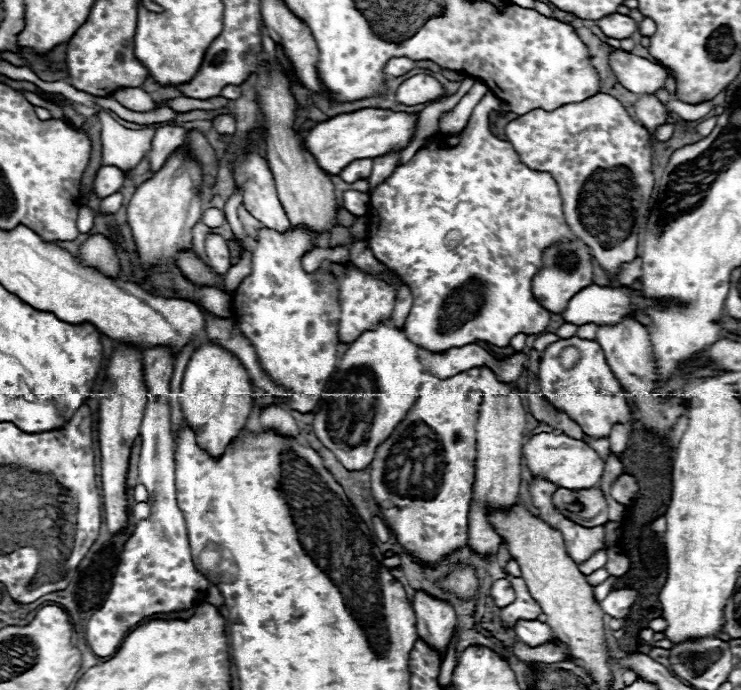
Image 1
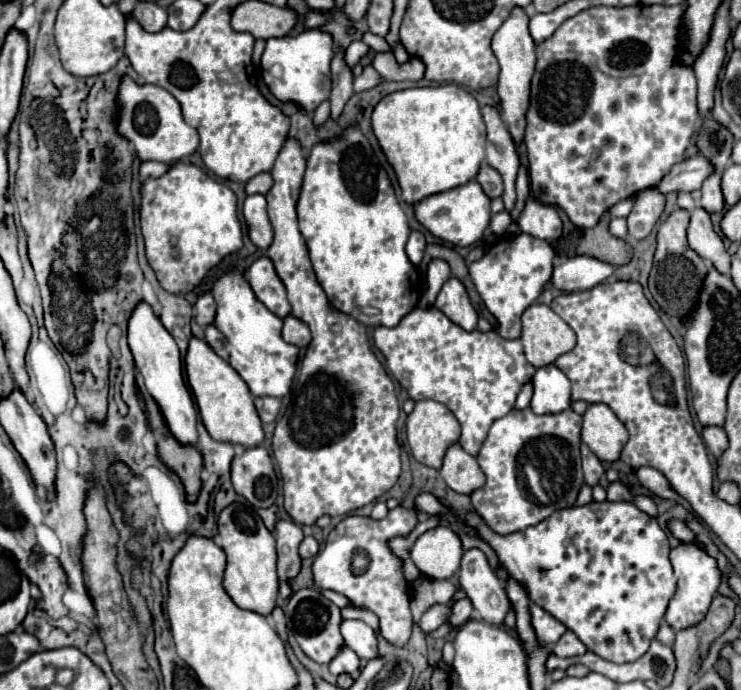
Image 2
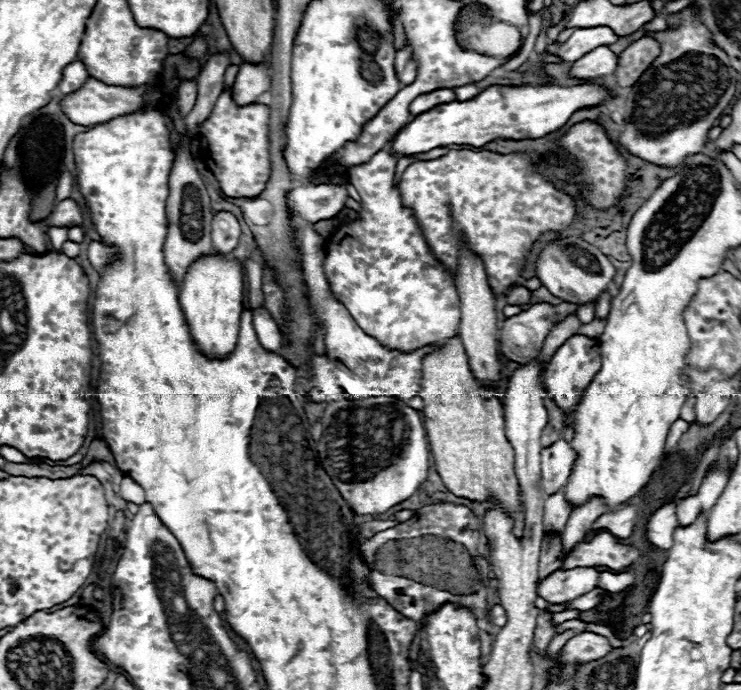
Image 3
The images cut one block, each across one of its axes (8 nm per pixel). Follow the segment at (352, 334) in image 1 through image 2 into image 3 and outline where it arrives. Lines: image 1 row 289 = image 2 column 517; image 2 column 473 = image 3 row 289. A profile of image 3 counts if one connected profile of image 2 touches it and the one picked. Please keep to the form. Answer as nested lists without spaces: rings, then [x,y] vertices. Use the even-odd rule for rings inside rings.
[[[386,150],[376,152],[368,162],[348,168],[348,182],[360,192],[362,208],[354,222],[344,224],[328,240],[328,252],[324,260],[324,274],[330,284],[332,294],[350,312],[356,324],[376,336],[386,348],[396,348],[398,352],[414,352],[434,340],[450,338],[458,332],[460,322],[460,300],[452,284],[452,276],[442,262],[432,254],[428,242],[424,240],[420,226],[416,222],[414,210],[402,204],[400,190],[394,186],[398,158]]]

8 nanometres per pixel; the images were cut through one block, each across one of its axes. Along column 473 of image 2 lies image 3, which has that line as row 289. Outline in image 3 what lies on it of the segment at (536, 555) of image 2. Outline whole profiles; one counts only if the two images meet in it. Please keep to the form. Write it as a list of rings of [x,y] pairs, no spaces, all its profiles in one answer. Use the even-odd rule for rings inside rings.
[[[524,286],[512,288],[506,296],[506,304],[528,304],[528,300],[530,300],[530,290],[526,290]]]

